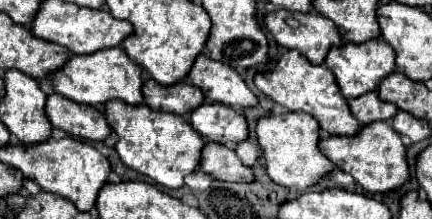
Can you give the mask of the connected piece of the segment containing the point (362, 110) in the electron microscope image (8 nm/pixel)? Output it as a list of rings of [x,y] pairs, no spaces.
[[[370,91],[370,95],[362,95],[362,99],[350,99],[348,109],[362,125],[368,125],[372,121],[392,119],[398,111],[396,105],[380,101],[376,91]]]

